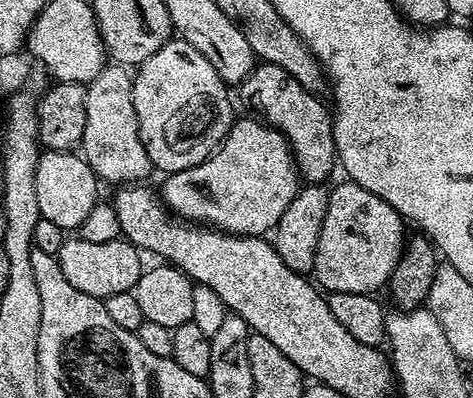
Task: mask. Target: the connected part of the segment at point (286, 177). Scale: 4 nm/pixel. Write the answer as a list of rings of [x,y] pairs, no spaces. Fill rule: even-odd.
[[[239,116],[235,120],[227,131],[226,138],[208,160],[179,173],[171,173],[165,178],[160,196],[173,216],[240,237],[260,237],[274,230],[280,215],[284,215],[284,207],[292,203],[299,191],[300,174],[286,136],[261,119],[245,116]]]

